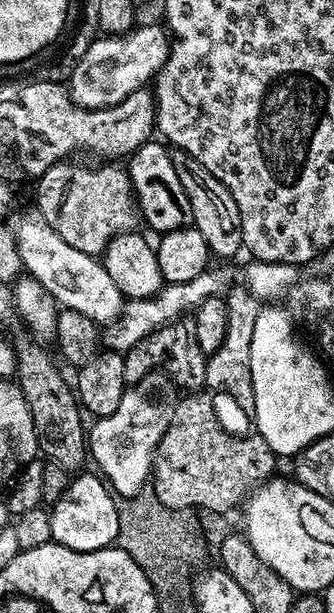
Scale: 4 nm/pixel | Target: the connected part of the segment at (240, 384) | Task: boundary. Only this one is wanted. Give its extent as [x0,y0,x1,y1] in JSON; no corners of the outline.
[204,285,262,413]

